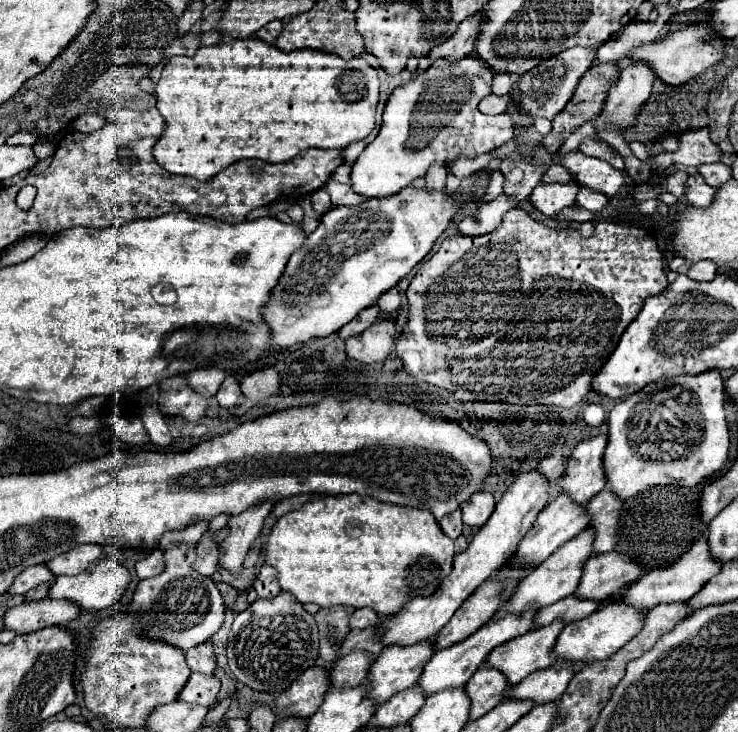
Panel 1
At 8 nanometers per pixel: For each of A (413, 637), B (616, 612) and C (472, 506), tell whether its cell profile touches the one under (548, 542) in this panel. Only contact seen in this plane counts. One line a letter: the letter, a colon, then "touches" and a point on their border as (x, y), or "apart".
A: touches (529, 527)
B: apart
C: apart

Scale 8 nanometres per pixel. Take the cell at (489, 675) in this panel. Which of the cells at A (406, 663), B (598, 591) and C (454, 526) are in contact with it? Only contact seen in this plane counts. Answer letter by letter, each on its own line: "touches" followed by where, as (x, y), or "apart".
A: apart
B: apart
C: apart

